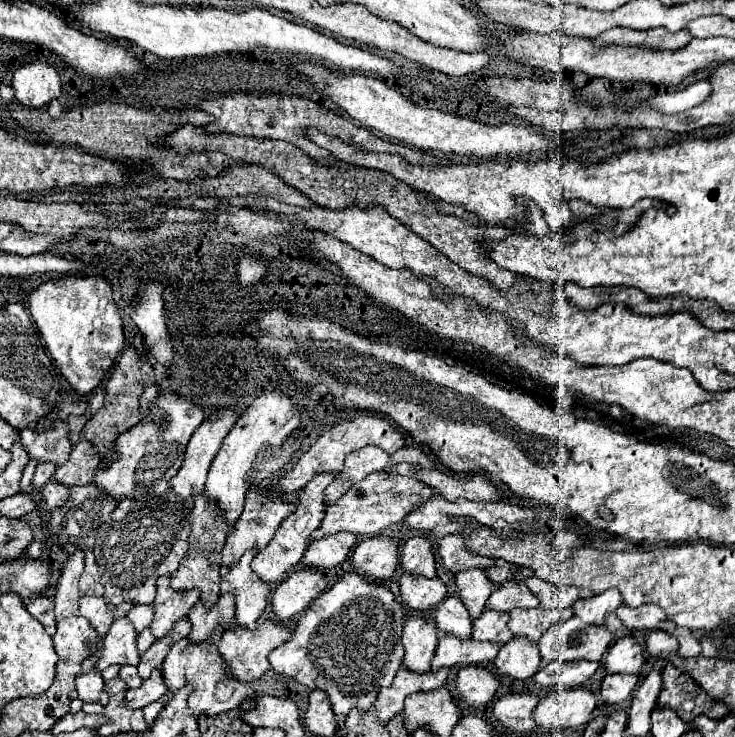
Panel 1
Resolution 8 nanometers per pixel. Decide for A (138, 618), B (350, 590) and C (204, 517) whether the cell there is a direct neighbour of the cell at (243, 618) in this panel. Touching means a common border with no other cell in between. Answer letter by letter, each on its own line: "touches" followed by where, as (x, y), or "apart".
A: apart
B: apart
C: touches (219, 582)

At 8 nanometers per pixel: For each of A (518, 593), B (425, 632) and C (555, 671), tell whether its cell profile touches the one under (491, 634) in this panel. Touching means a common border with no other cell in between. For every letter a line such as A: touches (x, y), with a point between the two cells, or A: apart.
A: touches (497, 612)
B: apart
C: apart

